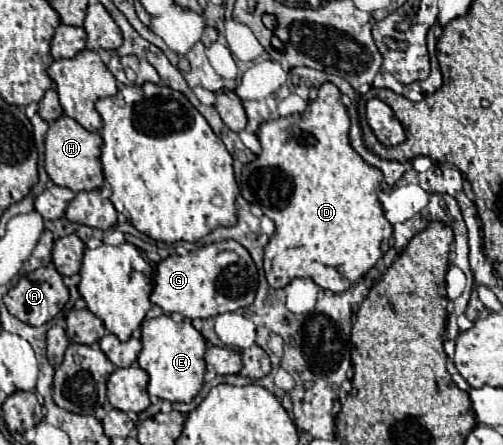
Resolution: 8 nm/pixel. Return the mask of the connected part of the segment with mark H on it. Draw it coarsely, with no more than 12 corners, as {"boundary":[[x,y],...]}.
{"boundary":[[69,116],[45,136],[45,172],[73,192],[103,184],[101,136]]}

